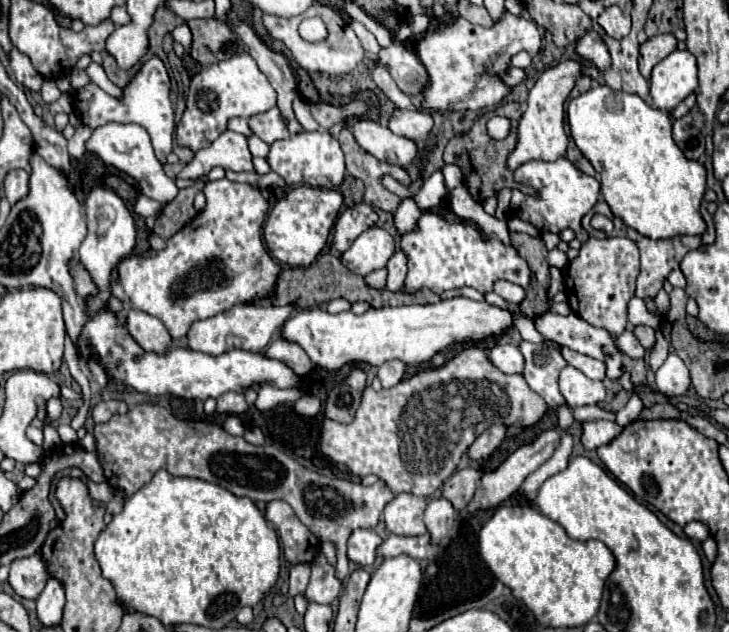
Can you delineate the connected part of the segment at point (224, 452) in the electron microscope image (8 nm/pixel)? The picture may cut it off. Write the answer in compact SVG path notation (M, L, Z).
M138 404L128 410L128 414L114 414L108 422L96 424L94 438L104 476L114 490L124 494L124 500L128 500L128 496L148 484L152 476L164 468L172 476L190 476L214 482L232 494L246 496L254 502L270 502L276 498L288 502L300 522L308 526L320 542L334 544L338 558L336 572L340 580L348 574L348 536L358 528L372 530L378 524L386 504L394 498L382 480L372 486L362 486L360 482L328 478L300 466L296 460L270 444L248 444L244 438L228 434L218 424L178 420L162 406L154 404Z

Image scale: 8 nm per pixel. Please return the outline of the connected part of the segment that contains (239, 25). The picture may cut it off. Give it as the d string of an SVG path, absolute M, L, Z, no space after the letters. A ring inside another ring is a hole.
M232 14L232 20L236 24L236 32L238 32L240 40L246 44L246 48L248 48L250 56L256 60L260 72L268 78L268 82L276 90L276 94L278 94L278 108L280 108L282 116L286 118L286 124L288 124L290 134L304 132L304 128L300 126L300 122L296 120L294 110L292 110L292 102L298 96L298 90L296 90L296 80L292 76L292 70L288 66L288 60L280 52L270 50L256 36L254 28L248 26L248 24L244 24L242 20L238 20L236 14Z

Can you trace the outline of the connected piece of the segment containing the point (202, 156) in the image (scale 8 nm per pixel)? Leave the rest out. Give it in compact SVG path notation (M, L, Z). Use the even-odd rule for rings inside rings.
M226 130L208 148L198 150L192 162L188 162L178 174L178 178L198 178L202 174L208 174L214 166L222 166L234 172L254 172L252 154L246 142L248 140L242 134Z

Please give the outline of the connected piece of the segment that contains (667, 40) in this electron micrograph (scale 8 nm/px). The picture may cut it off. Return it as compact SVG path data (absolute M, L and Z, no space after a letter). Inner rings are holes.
M660 34L654 38L648 38L642 46L640 46L640 72L646 80L650 80L650 72L652 68L664 60L668 54L672 54L676 50L676 38L672 34Z

